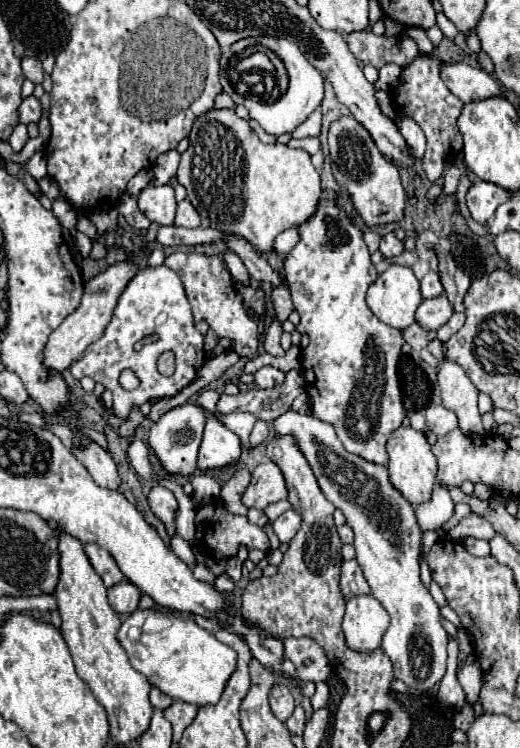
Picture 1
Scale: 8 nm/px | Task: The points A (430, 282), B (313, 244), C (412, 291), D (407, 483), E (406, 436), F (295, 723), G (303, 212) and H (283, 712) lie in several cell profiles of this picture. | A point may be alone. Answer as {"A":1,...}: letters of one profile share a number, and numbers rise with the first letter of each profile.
{"A":1,"B":2,"C":3,"D":4,"E":4,"F":5,"G":6,"H":7}

